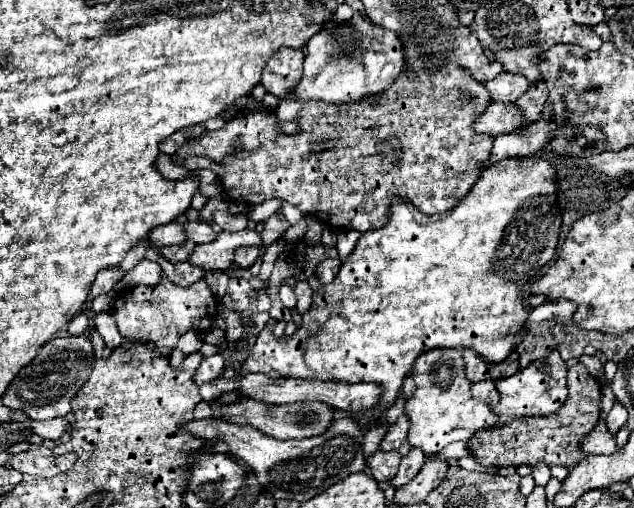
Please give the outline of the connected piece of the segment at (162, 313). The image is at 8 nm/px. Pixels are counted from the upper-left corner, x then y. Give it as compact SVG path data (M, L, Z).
M198 280L186 288L172 282L158 282L154 286L136 286L118 296L112 306L112 316L124 338L140 338L158 348L174 348L178 338L188 330L204 332L218 316L218 302L206 280Z

